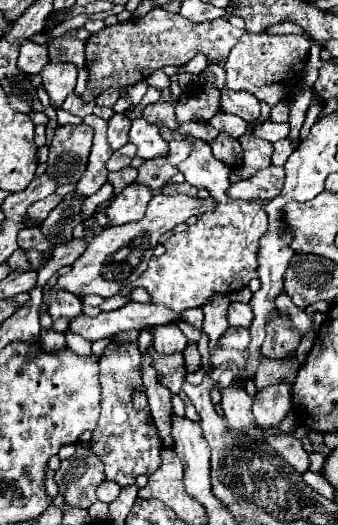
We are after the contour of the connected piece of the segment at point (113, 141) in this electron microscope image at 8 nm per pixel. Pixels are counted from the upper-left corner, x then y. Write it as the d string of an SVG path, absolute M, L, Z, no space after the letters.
M115 113L111 119L109 119L109 145L111 149L119 149L127 143L127 129L131 127L131 119L127 115L119 115Z

